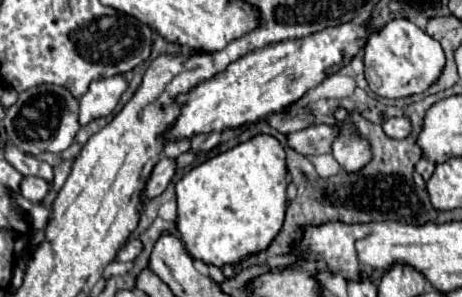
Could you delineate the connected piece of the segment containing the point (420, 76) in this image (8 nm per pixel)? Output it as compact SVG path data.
M407 18L389 20L385 26L369 34L363 50L365 78L369 82L369 88L383 98L405 98L425 92L441 76L445 66L445 54L441 44L435 38L427 36Z

